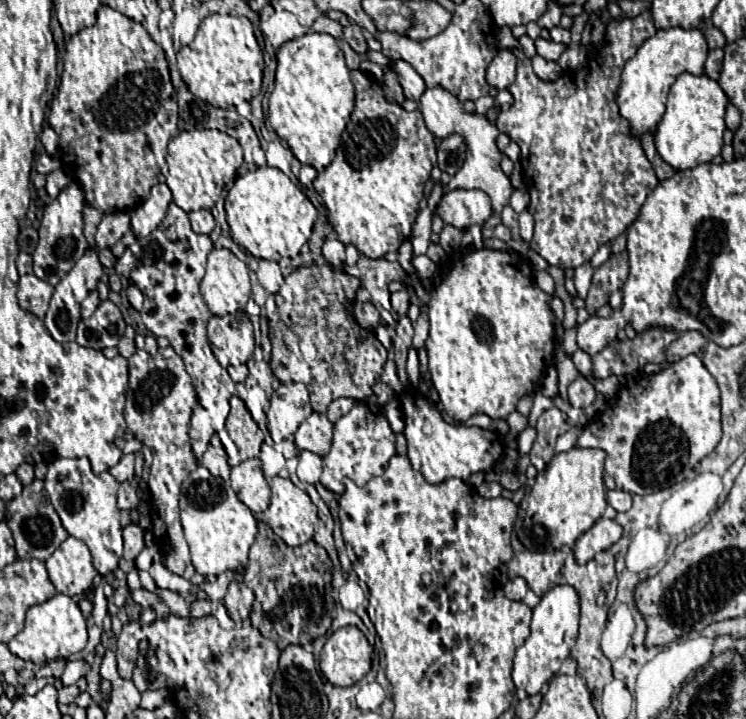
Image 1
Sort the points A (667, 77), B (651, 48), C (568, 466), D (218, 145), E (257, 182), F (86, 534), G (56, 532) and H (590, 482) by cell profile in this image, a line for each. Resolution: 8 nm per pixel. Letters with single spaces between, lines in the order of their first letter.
A B
C H
D
E
F
G

